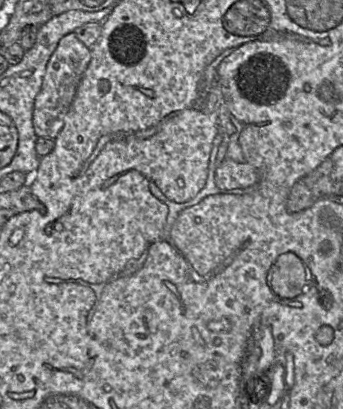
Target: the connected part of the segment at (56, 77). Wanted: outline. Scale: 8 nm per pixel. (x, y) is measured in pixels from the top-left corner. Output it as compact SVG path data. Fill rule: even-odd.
M74 32L60 39L47 63L41 90L34 101L32 120L37 137L55 139L58 136L90 60L91 49L84 45Z

